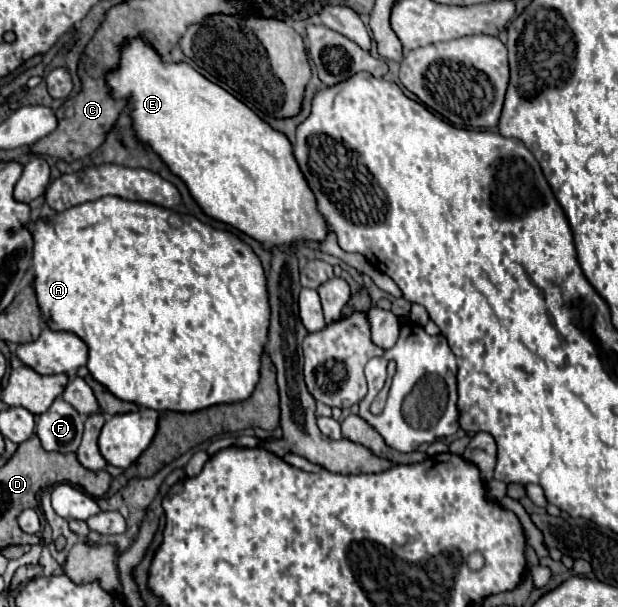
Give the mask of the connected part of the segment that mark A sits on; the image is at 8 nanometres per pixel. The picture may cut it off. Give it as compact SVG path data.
M102 197L98 201L88 201L70 207L50 219L38 219L34 223L28 223L26 229L34 239L32 271L34 271L34 293L38 297L40 313L52 331L70 331L88 345L90 375L122 401L132 401L136 405L144 405L156 411L184 411L184 413L206 409L216 403L244 401L246 397L250 397L250 393L258 383L262 345L268 337L270 307L266 293L266 277L260 259L246 243L242 243L228 231L212 229L210 225L200 223L192 215L184 215L182 227L172 227L168 223L168 217L170 211L158 205L124 201L120 197Z

